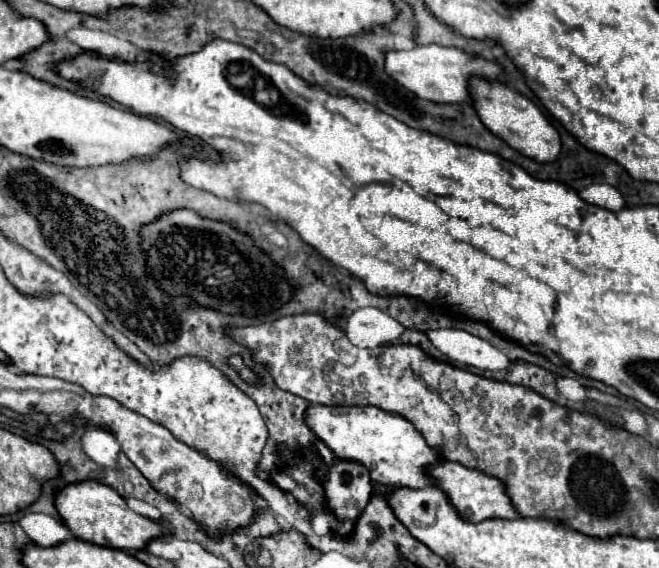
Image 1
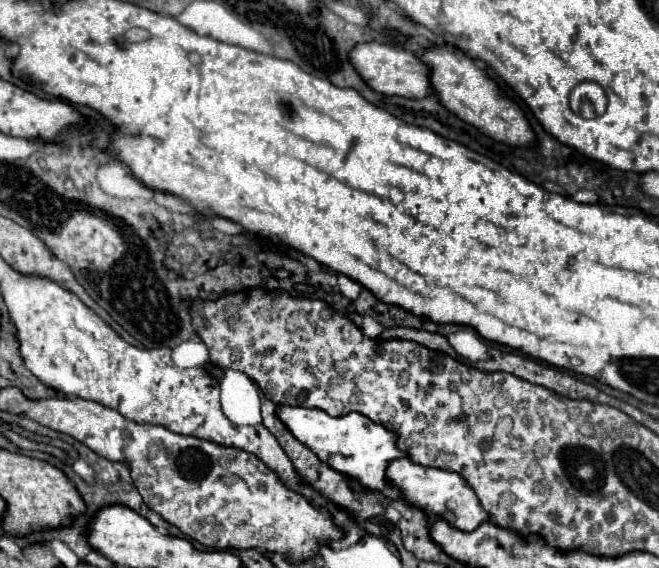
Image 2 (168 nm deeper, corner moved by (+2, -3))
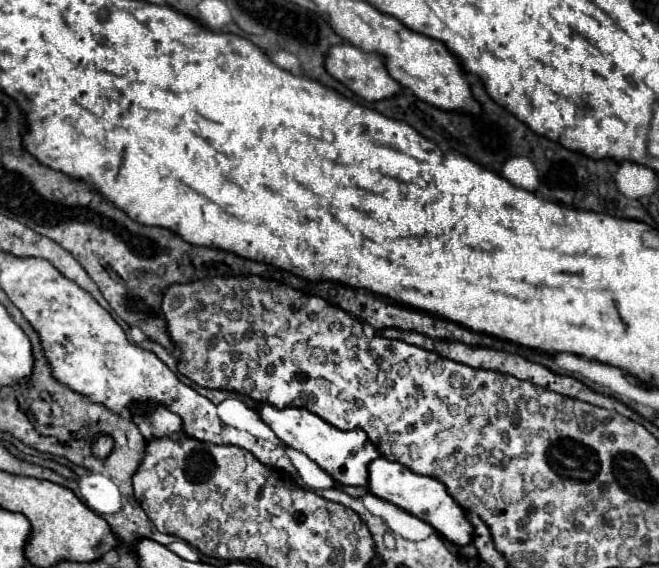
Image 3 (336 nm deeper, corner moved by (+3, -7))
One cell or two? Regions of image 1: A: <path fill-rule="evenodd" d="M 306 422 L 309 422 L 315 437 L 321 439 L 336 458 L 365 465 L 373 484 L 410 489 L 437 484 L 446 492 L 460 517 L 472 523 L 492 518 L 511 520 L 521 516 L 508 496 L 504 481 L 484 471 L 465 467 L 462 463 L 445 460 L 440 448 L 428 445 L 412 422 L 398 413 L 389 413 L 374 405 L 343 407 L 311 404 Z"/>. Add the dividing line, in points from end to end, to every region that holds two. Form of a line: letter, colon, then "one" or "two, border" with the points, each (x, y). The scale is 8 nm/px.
A: two, border (444, 461), (437, 462), (428, 469), (429, 474), (437, 483)

